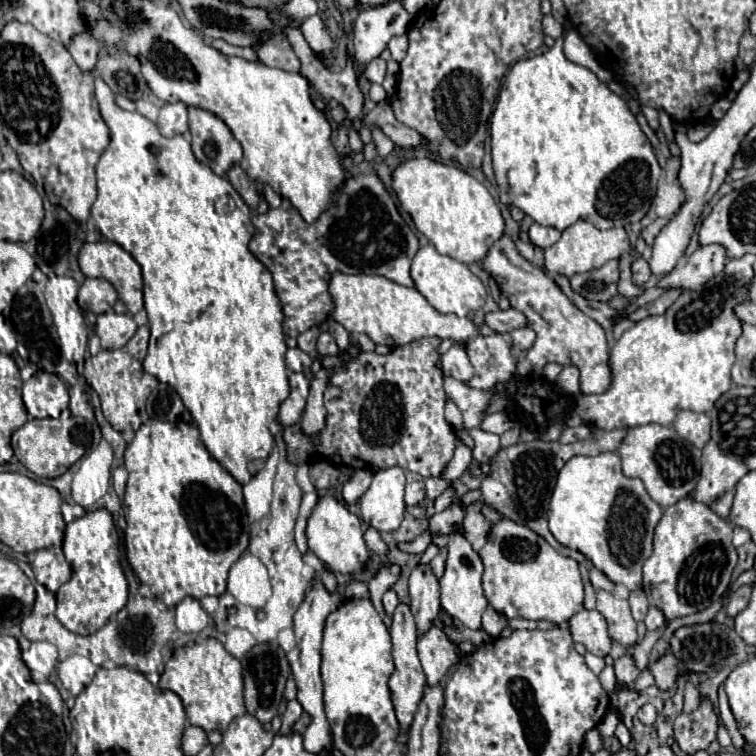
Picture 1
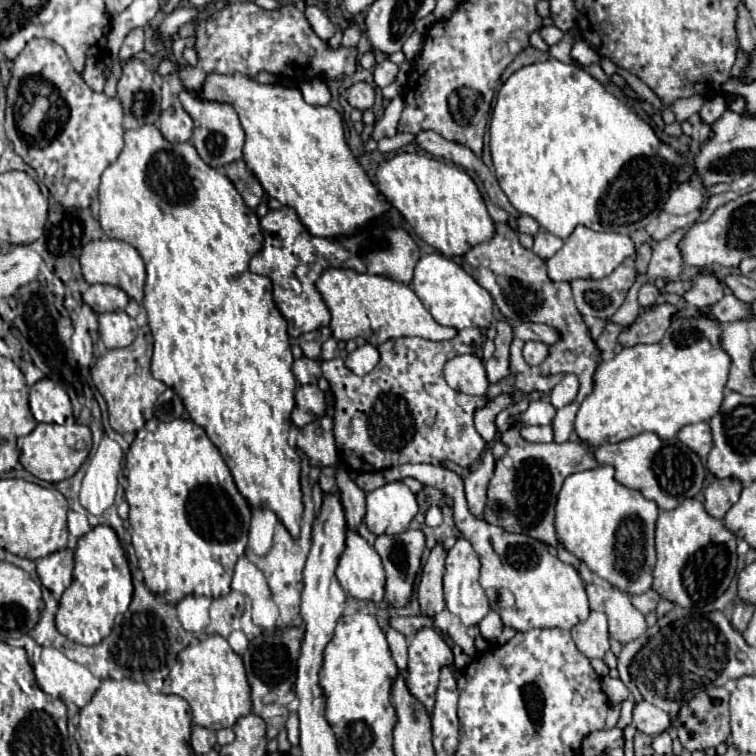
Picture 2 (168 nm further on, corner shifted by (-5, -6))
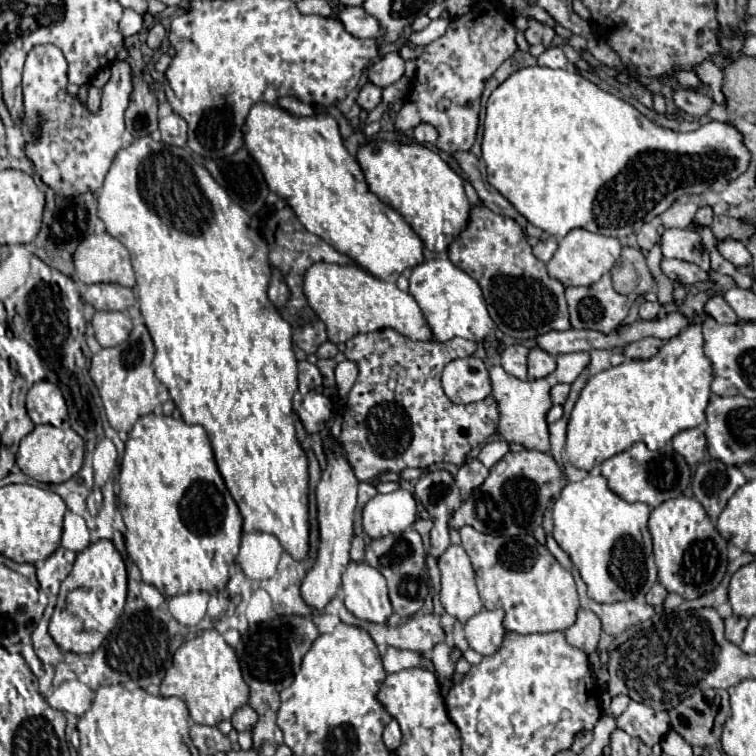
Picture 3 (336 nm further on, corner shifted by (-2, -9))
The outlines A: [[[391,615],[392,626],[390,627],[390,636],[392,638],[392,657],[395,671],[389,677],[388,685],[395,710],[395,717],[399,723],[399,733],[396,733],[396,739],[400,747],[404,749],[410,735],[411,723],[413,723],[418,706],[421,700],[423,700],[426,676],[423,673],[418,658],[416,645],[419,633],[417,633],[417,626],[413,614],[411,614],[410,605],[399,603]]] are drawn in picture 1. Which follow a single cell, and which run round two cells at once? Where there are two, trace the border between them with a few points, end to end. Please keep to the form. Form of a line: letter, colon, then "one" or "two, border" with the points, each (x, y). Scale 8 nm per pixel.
A: one

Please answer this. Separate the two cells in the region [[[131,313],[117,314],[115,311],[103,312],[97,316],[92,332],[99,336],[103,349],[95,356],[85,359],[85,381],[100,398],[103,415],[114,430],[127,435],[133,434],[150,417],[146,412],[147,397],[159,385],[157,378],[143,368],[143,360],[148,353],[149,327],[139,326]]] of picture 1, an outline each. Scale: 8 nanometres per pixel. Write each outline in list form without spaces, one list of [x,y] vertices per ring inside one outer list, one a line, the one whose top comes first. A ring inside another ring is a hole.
[[[103,312],[97,316],[92,332],[99,336],[101,347],[106,350],[123,348],[137,330],[137,322],[131,313]]]
[[[139,326],[123,348],[102,349],[95,356],[84,358],[85,372],[83,372],[83,376],[85,376],[87,385],[98,394],[107,422],[114,430],[124,435],[127,435],[127,430],[133,434],[147,422],[147,419],[150,419],[146,412],[147,397],[160,383],[143,368],[143,360],[148,353],[149,338],[149,327]]]

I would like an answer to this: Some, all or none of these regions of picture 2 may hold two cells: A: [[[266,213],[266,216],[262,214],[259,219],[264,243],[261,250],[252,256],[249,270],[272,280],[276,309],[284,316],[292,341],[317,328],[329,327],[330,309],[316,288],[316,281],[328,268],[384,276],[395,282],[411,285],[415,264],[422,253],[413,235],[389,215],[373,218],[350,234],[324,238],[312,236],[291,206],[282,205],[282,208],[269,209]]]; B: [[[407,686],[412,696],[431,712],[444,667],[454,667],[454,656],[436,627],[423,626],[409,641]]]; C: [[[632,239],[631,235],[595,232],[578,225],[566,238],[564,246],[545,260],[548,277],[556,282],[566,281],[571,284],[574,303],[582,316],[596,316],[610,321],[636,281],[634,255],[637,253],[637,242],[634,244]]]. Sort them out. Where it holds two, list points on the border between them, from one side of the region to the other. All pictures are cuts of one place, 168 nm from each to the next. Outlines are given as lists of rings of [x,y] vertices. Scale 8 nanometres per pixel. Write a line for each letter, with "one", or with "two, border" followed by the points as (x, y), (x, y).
A: one
B: one
C: two, border (633, 257), (627, 257), (608, 275), (601, 278), (577, 278), (569, 282)

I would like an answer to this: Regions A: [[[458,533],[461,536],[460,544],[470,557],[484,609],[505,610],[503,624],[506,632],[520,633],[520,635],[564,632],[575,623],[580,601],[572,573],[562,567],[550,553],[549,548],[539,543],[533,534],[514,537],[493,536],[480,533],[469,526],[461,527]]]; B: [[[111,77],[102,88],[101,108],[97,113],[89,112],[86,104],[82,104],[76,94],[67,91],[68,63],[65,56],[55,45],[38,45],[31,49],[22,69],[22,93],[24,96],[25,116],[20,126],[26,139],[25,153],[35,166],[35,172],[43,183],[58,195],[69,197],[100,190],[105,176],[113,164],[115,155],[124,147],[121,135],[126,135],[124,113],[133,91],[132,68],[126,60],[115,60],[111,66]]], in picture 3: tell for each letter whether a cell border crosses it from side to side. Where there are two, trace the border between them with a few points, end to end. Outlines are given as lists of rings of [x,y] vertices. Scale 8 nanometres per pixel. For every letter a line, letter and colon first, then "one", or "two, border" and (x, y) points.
A: one
B: one

